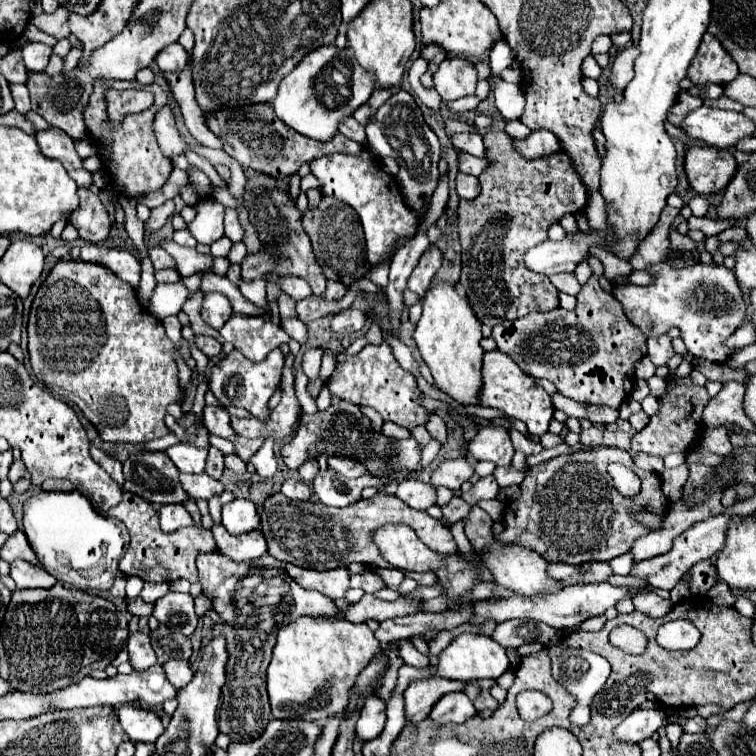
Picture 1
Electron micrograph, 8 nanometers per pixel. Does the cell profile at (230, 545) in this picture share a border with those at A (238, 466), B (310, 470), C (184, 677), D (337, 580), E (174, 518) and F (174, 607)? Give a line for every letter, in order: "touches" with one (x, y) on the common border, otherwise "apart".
A: apart
B: apart
C: apart
D: apart
E: apart
F: apart

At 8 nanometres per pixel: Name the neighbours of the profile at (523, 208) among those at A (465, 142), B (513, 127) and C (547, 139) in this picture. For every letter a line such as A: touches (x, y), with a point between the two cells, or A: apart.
A: touches (483, 146)
B: touches (507, 133)
C: touches (530, 157)

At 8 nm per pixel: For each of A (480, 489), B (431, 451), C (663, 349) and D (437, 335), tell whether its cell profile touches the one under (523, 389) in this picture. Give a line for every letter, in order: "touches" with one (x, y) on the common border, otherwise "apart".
A: apart
B: apart
C: apart
D: touches (482, 378)

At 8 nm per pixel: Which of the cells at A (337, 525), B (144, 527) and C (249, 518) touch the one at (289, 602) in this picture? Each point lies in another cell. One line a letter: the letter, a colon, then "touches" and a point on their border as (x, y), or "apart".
A: touches (275, 558)
B: touches (198, 558)
C: apart

